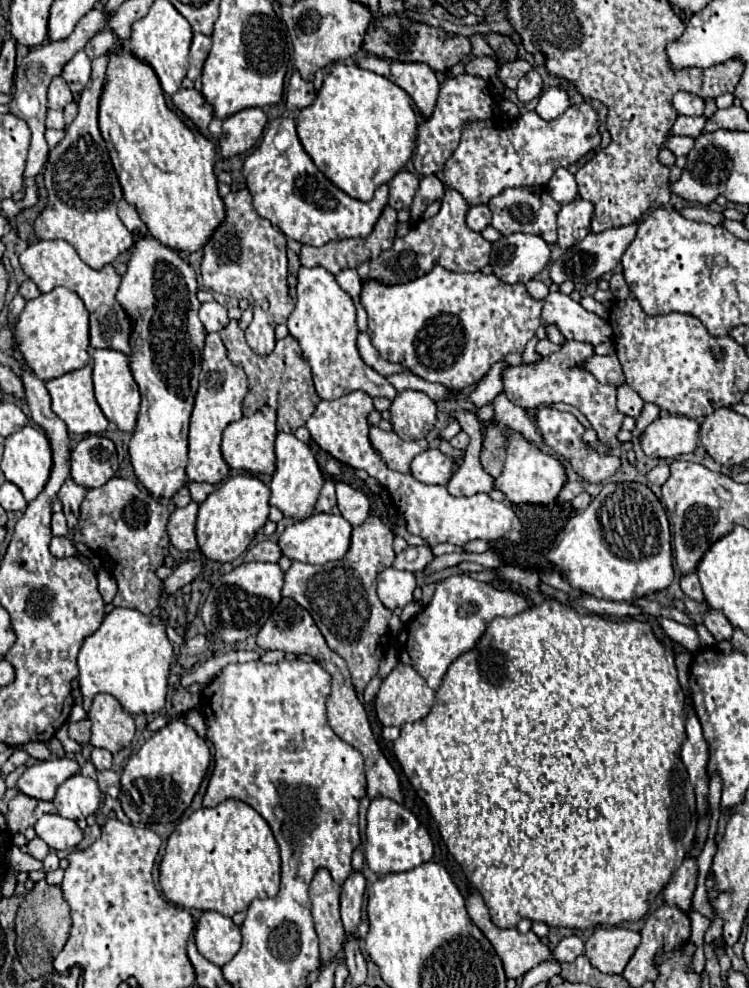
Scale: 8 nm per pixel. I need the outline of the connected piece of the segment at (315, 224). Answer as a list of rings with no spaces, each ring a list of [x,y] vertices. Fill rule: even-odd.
[[[284,117],[269,123],[256,151],[246,157],[242,175],[254,197],[254,209],[258,215],[276,225],[286,237],[314,247],[350,237],[368,237],[388,201],[388,185],[380,185],[374,199],[368,203],[352,199],[340,191],[304,151],[294,121]]]

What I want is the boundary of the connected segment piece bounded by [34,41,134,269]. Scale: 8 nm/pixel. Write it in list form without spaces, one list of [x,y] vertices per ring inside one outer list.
[[[116,41],[110,51],[92,59],[92,77],[88,89],[84,89],[84,93],[80,95],[78,115],[66,127],[64,141],[50,149],[48,163],[44,167],[48,207],[34,221],[34,233],[38,239],[64,239],[92,269],[102,269],[110,265],[120,253],[128,251],[134,243],[134,235],[124,227],[116,213],[116,203],[122,199],[122,187],[118,183],[118,177],[106,151],[106,143],[98,129],[98,103],[106,83],[108,59],[110,55],[120,53],[122,41]]]

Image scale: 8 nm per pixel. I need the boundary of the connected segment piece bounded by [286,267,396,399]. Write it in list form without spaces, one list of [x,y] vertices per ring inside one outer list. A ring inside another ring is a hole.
[[[300,267],[296,293],[298,293],[296,309],[288,317],[286,325],[290,335],[300,343],[304,357],[312,367],[318,397],[334,399],[340,397],[342,393],[352,393],[352,391],[364,391],[370,397],[386,397],[386,399],[396,397],[396,389],[388,383],[388,379],[362,361],[356,347],[356,337],[358,337],[356,307],[352,297],[348,297],[348,293],[342,291],[334,275],[328,273],[324,267],[314,267],[314,269]]]

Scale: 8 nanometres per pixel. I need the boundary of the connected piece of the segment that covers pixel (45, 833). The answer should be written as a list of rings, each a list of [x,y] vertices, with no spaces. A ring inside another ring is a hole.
[[[44,815],[34,825],[36,835],[54,851],[74,849],[82,839],[82,829],[76,821],[60,815]]]

